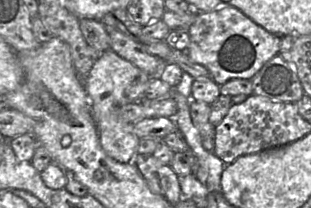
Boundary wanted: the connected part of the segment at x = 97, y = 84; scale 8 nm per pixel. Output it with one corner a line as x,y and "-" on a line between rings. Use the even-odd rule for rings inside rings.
111,49
104,51
92,66
89,74
82,79
90,101
90,110
97,126
99,140
104,152
120,163
136,165
137,147
140,138
134,133
133,124
122,121
118,116
118,107
143,99
150,76
131,62
123,59

